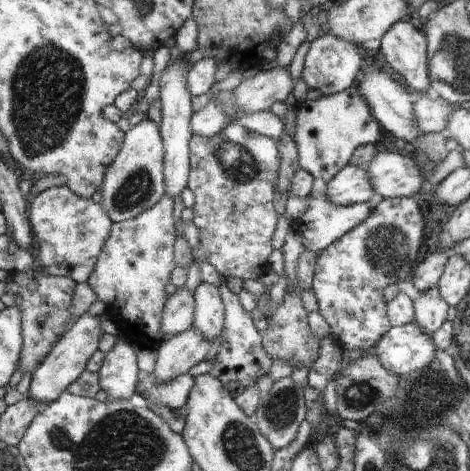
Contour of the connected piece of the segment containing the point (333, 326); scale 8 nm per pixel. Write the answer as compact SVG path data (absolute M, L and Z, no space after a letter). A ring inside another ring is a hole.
M384 198L373 203L363 222L317 253L310 290L317 300L319 316L329 326L328 335L337 340L342 351L359 349L362 353L372 352L381 336L391 328L385 308L388 301L383 298L383 290L397 281L411 280L418 250L424 243L424 222L417 203L412 198Z

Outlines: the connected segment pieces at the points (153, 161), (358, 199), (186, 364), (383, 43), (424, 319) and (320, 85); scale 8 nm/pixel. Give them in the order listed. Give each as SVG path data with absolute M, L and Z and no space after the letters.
M149 119L131 127L126 134L125 144L109 166L100 190L103 208L114 223L137 218L145 210L157 206L165 196L166 150L159 126Z
M348 164L325 184L325 198L337 206L372 202L377 198L364 168Z
M195 328L163 342L157 350L156 366L152 372L156 386L187 374L195 364L205 360L209 346L210 343L205 342Z
M408 20L394 22L381 36L378 51L383 56L388 70L395 71L413 88L414 96L430 93L429 72L427 72L425 36Z
M436 287L420 292L419 296L412 300L414 310L414 323L425 332L432 335L445 322L447 304L439 296Z
M323 34L314 36L310 40L309 48L303 58L303 69L300 78L305 86L311 90L317 90L321 96L335 94L353 86L357 75L363 67L362 49L343 38Z

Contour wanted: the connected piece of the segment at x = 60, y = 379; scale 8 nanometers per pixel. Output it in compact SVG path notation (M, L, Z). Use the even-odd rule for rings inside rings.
M91 314L81 315L72 327L62 335L61 340L55 345L41 366L33 373L30 388L25 394L31 400L37 400L41 404L53 404L61 398L61 394L65 392L73 384L77 382L81 376L87 373L86 366L91 360L91 356L99 350L99 342L103 336L103 328L101 328L101 320L98 316Z

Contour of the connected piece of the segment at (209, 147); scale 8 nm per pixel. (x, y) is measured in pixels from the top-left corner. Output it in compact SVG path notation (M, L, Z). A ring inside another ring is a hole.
M231 122L230 124L227 124L221 132L215 134L215 136L211 136L211 138L205 138L205 136L197 136L197 134L194 134L193 141L190 144L193 149L190 151L191 172L188 188L194 194L194 204L192 206L194 215L192 221L195 224L195 228L197 228L197 234L199 234L198 244L201 244L201 248L205 250L205 256L207 256L207 258L205 258L205 260L207 260L206 268L213 275L221 276L222 278L238 277L242 280L255 280L268 270L267 256L269 256L269 253L272 250L271 236L275 230L275 223L278 219L278 216L273 209L273 191L275 190L275 178L277 178L278 166L280 163L276 141L267 138L267 136L255 134L255 132L247 130L246 127L241 126L239 123Z

